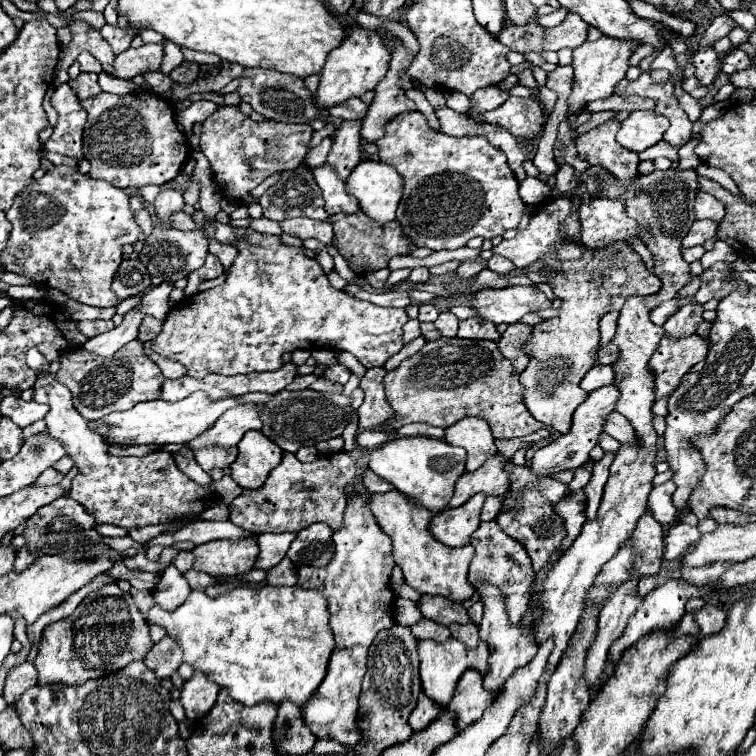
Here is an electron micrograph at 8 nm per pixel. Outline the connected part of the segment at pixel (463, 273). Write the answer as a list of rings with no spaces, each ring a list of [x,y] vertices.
[[[478,260],[462,262],[462,264],[458,266],[458,270],[456,270],[456,276],[458,276],[458,278],[464,278],[464,280],[466,280],[466,278],[476,278],[482,268],[484,268],[484,264],[478,262]]]

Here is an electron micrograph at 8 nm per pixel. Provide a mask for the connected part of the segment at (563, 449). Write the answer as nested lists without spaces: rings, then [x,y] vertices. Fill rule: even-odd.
[[[614,384],[590,392],[588,400],[584,404],[580,404],[576,408],[576,412],[574,412],[574,424],[572,424],[570,432],[564,434],[564,436],[560,436],[552,444],[548,444],[548,446],[544,446],[544,448],[540,448],[540,450],[534,452],[532,466],[530,466],[532,472],[536,476],[540,476],[540,478],[546,478],[546,476],[552,476],[556,472],[580,468],[590,458],[590,450],[598,444],[598,436],[602,432],[602,424],[604,424],[606,416],[614,410],[618,396],[620,396],[620,392],[618,392],[618,388]]]

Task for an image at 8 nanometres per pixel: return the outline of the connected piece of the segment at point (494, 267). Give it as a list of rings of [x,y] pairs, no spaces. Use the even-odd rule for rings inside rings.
[[[494,254],[494,256],[486,262],[486,266],[488,266],[492,272],[496,272],[496,274],[508,274],[508,272],[512,272],[512,268],[516,268],[512,262],[508,262],[504,256],[498,256],[498,254]]]

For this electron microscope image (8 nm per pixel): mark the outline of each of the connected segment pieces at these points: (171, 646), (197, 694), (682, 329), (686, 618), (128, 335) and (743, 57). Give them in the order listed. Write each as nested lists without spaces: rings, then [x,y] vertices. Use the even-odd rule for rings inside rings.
[[[164,636],[160,642],[156,642],[148,656],[144,658],[144,664],[158,676],[158,678],[168,678],[172,676],[178,666],[182,664],[182,652],[170,636]]]
[[[194,672],[192,678],[184,682],[182,694],[180,694],[180,702],[186,710],[186,718],[194,722],[206,716],[212,710],[218,692],[220,692],[220,686],[212,684],[202,672]]]
[[[678,296],[680,308],[674,316],[670,316],[664,324],[664,330],[672,338],[684,338],[696,332],[698,322],[702,320],[702,304],[698,304],[692,296]]]
[[[684,614],[674,632],[676,632],[676,636],[684,636],[684,634],[694,634],[696,636],[700,632],[700,628],[698,628],[698,624],[696,624],[692,614]]]
[[[134,308],[134,310],[124,314],[124,322],[120,326],[116,326],[110,332],[104,332],[100,336],[90,338],[82,348],[86,352],[94,352],[98,356],[106,356],[106,358],[114,356],[124,344],[128,344],[130,340],[136,338],[142,318],[144,318],[144,314],[138,308]]]
[[[732,50],[726,60],[722,62],[722,72],[726,74],[734,74],[734,72],[740,72],[742,68],[748,68],[750,66],[750,58],[744,50]]]

